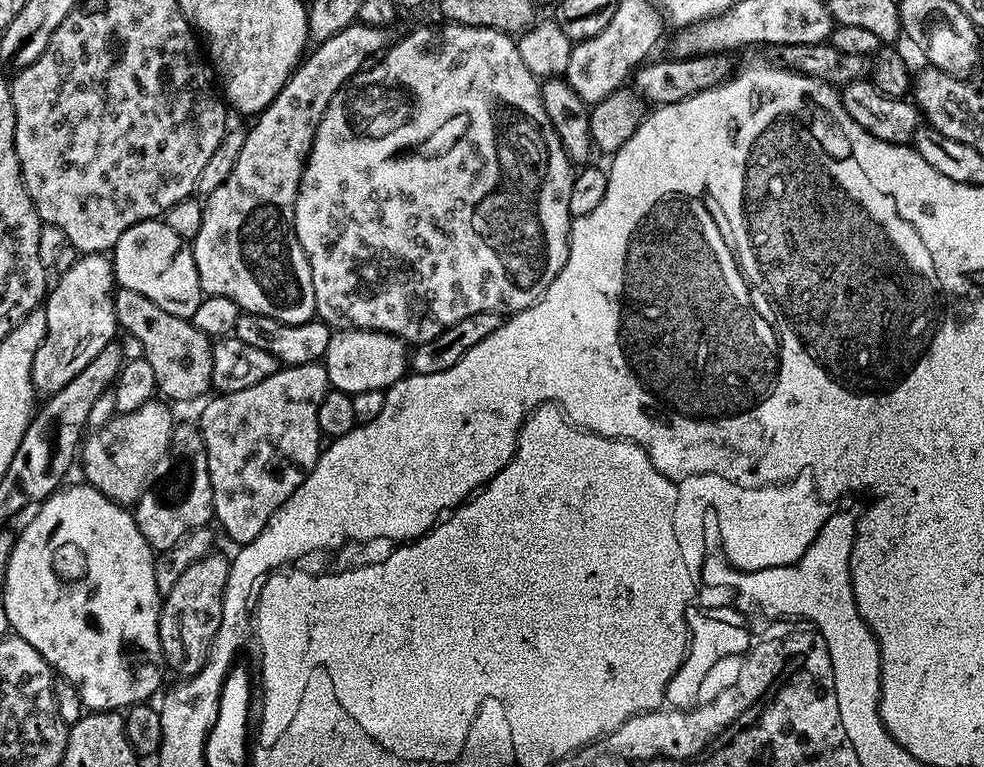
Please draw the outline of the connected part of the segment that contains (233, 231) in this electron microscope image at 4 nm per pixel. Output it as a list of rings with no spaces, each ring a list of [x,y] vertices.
[[[353,22],[338,30],[338,34],[326,38],[326,42],[316,44],[296,65],[291,78],[286,86],[282,86],[274,102],[270,102],[270,106],[266,106],[255,117],[256,125],[245,134],[228,177],[209,194],[208,200],[203,201],[202,230],[198,230],[198,234],[190,241],[194,266],[198,266],[198,278],[205,296],[230,298],[230,302],[243,311],[266,314],[266,318],[287,324],[301,324],[316,316],[310,262],[296,233],[294,210],[298,186],[304,173],[304,163],[308,161],[312,149],[314,134],[318,130],[318,122],[322,122],[322,114],[326,114],[330,98],[334,98],[342,85],[361,71],[370,58],[379,57],[389,47],[390,39],[386,33],[384,28]]]

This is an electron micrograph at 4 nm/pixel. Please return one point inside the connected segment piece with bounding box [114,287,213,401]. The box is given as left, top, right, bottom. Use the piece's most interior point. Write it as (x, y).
(181, 356)

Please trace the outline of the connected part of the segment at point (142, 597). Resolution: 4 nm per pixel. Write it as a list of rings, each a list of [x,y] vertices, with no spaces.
[[[87,482],[79,483],[72,485],[69,483],[67,486],[57,488],[35,509],[35,511],[37,510],[36,517],[24,529],[19,529],[16,545],[10,554],[10,566],[6,566],[6,582],[2,585],[2,592],[4,592],[2,602],[6,606],[9,629],[26,642],[30,642],[30,646],[34,646],[34,650],[38,650],[38,654],[42,654],[42,658],[46,658],[46,662],[59,679],[69,680],[73,684],[88,712],[127,710],[134,704],[151,701],[153,699],[151,696],[156,691],[158,691],[157,693],[161,691],[162,657],[160,639],[158,638],[158,618],[160,617],[162,597],[158,585],[154,583],[156,556],[146,542],[146,538],[142,538],[136,525],[135,515],[125,505],[115,504],[113,500],[103,496]]]

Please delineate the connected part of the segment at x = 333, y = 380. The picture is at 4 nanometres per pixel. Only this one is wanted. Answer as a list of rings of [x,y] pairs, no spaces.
[[[366,328],[333,331],[330,346],[322,361],[328,371],[329,385],[349,394],[368,390],[386,390],[409,371],[410,348],[405,341],[388,332],[369,332]]]

